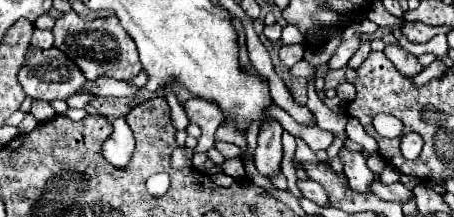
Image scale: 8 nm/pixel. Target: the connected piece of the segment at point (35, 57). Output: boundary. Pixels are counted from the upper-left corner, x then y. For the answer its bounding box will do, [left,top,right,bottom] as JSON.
[19,47,87,101]

